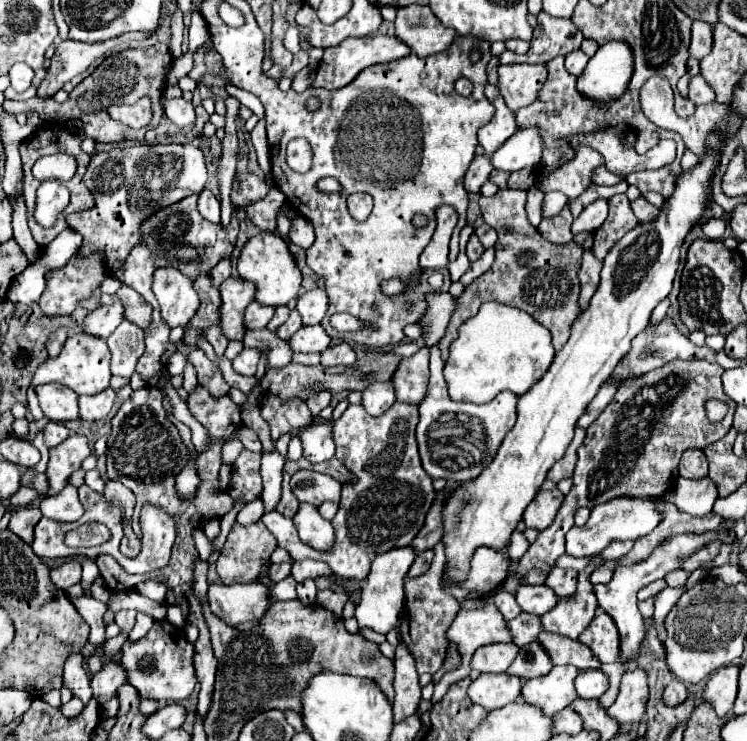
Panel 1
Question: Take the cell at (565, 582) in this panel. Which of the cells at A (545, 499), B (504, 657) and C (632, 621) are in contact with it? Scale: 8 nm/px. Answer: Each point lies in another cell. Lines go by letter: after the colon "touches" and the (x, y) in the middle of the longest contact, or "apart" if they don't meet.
A: apart
B: apart
C: apart

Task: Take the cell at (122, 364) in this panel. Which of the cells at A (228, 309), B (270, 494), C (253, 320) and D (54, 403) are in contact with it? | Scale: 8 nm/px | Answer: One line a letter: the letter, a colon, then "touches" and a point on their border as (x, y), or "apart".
A: apart
B: apart
C: apart
D: apart

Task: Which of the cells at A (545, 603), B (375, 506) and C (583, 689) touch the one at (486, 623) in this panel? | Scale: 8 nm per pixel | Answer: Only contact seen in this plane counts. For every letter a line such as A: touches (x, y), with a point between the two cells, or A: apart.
A: apart
B: apart
C: apart

